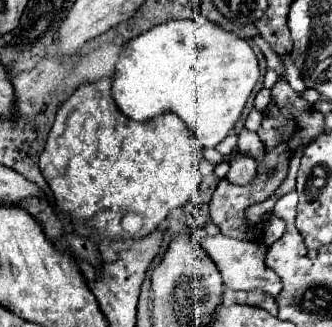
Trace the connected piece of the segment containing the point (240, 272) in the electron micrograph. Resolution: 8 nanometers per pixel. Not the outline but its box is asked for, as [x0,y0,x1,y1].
[199,233,283,297]

